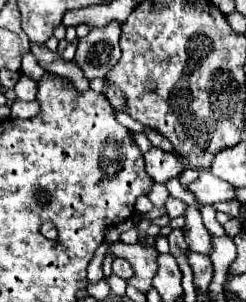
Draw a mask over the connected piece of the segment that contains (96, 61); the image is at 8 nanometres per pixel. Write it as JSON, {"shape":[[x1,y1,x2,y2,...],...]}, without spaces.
{"shape":[[111,22,103,28,93,28,85,38,79,40,75,52,75,64,83,70,87,80,105,78,105,74,119,60,119,34,121,28,117,22]]}

